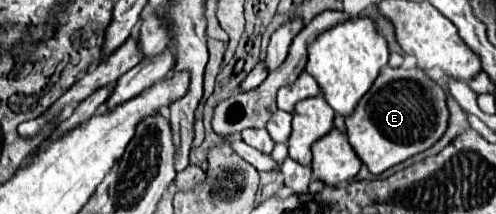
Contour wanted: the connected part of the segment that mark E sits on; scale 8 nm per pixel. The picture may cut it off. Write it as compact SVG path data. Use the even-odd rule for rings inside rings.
M386 65L368 93L358 101L354 113L346 117L346 135L362 163L374 175L380 175L408 157L430 149L446 133L448 117L444 89L420 67L404 69Z

